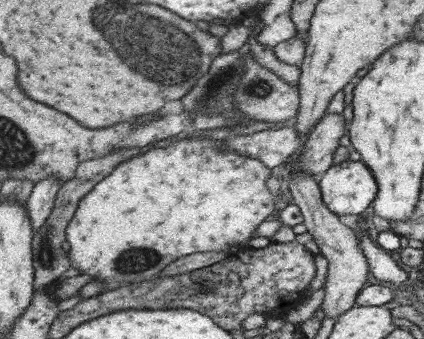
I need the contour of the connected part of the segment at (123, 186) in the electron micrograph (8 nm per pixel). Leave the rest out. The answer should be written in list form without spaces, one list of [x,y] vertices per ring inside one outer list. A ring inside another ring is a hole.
[[[205,138],[181,140],[119,163],[105,180],[79,201],[66,228],[71,264],[82,274],[96,276],[94,280],[115,288],[113,284],[147,280],[181,256],[193,252],[227,253],[233,244],[249,242],[259,224],[277,213],[274,196],[266,184],[272,175],[271,168],[256,158],[232,150],[219,150],[221,142]]]

